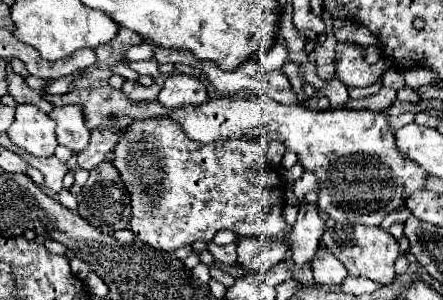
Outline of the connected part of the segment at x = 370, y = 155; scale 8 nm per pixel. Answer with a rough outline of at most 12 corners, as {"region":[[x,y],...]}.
{"region":[[121,90],[45,96],[87,128],[169,116],[191,140],[281,140],[335,222],[379,226],[427,174],[387,116],[267,96],[201,106]]}

